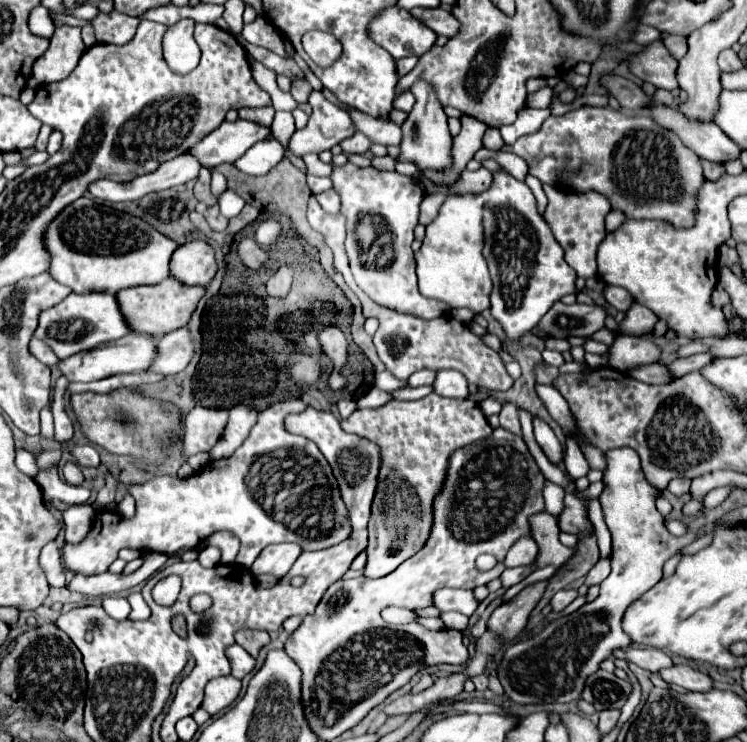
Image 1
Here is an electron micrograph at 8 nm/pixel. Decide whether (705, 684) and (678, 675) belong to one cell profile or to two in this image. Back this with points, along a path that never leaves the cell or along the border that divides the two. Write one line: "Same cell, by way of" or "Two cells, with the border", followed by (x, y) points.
Same cell, by way of (690, 683)

